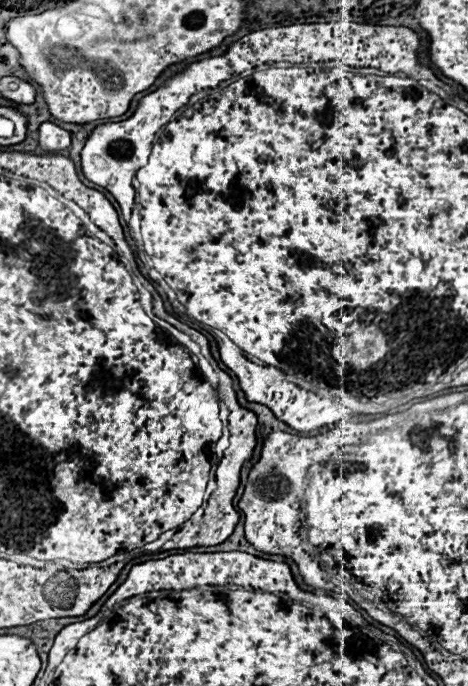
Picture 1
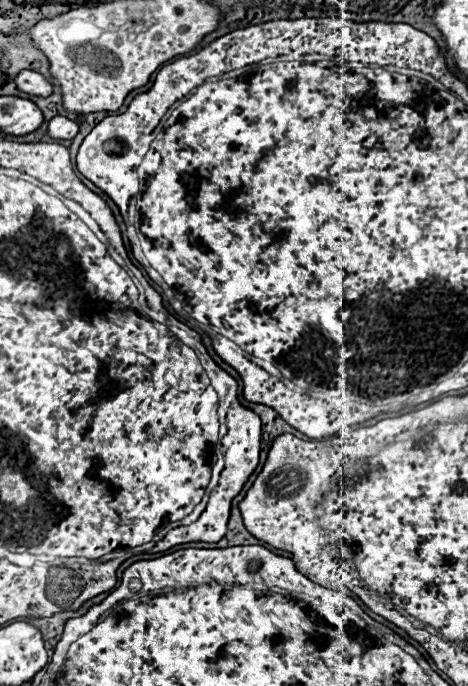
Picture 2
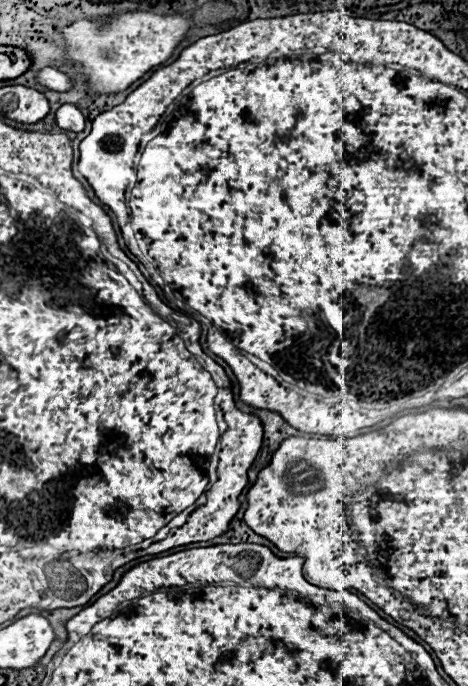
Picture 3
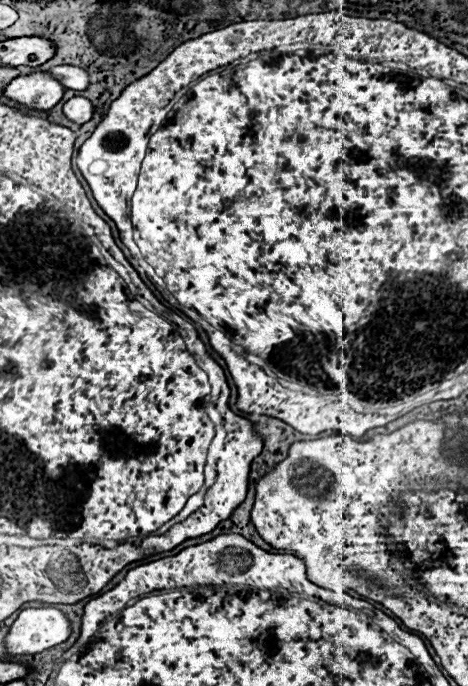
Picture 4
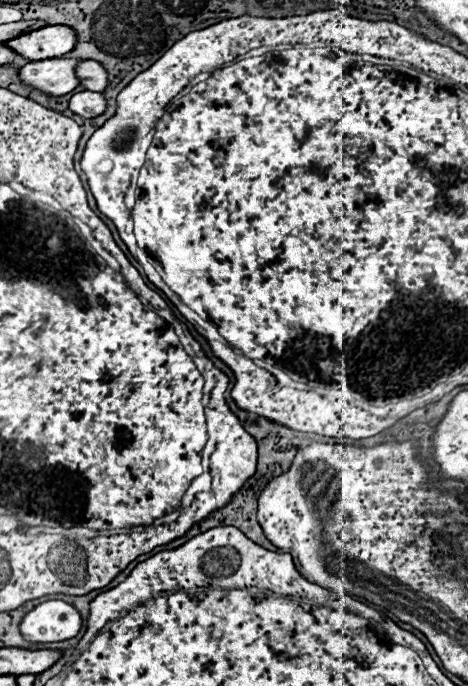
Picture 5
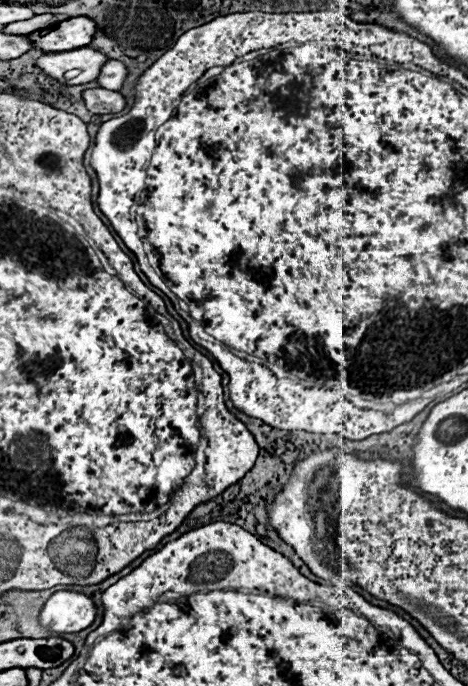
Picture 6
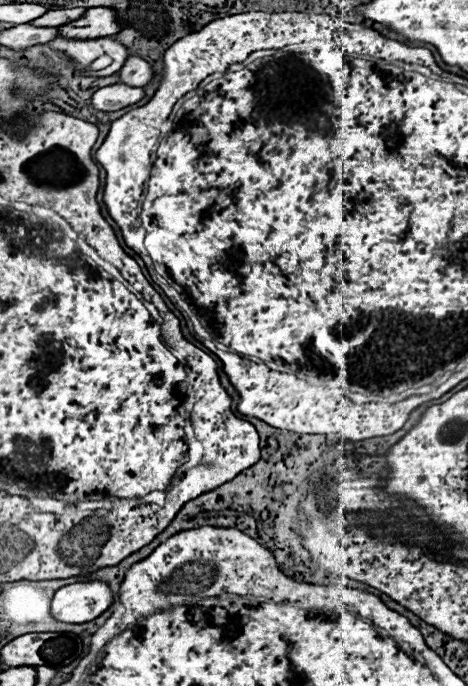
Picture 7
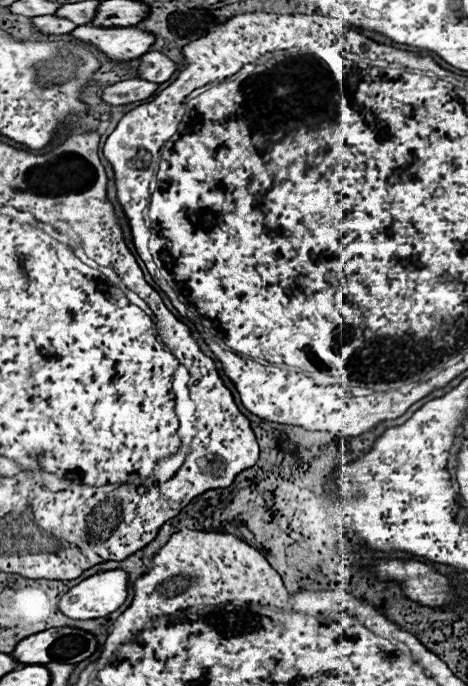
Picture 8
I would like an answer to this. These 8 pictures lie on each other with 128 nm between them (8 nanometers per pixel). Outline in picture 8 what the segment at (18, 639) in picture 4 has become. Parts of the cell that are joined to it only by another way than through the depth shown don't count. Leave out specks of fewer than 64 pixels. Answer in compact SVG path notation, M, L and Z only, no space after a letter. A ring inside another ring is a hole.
M120 568L94 574L60 600L60 610L74 620L104 618L126 602L128 586L128 572Z

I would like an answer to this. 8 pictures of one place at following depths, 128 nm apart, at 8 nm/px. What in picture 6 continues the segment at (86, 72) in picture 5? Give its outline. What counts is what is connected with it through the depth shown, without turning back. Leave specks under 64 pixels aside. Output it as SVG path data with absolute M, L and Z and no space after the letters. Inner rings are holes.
M108 60L102 66L100 78L96 82L100 86L108 86L108 90L122 90L122 86L126 82L126 76L128 76L128 70L126 70L124 62L120 62L120 60Z

